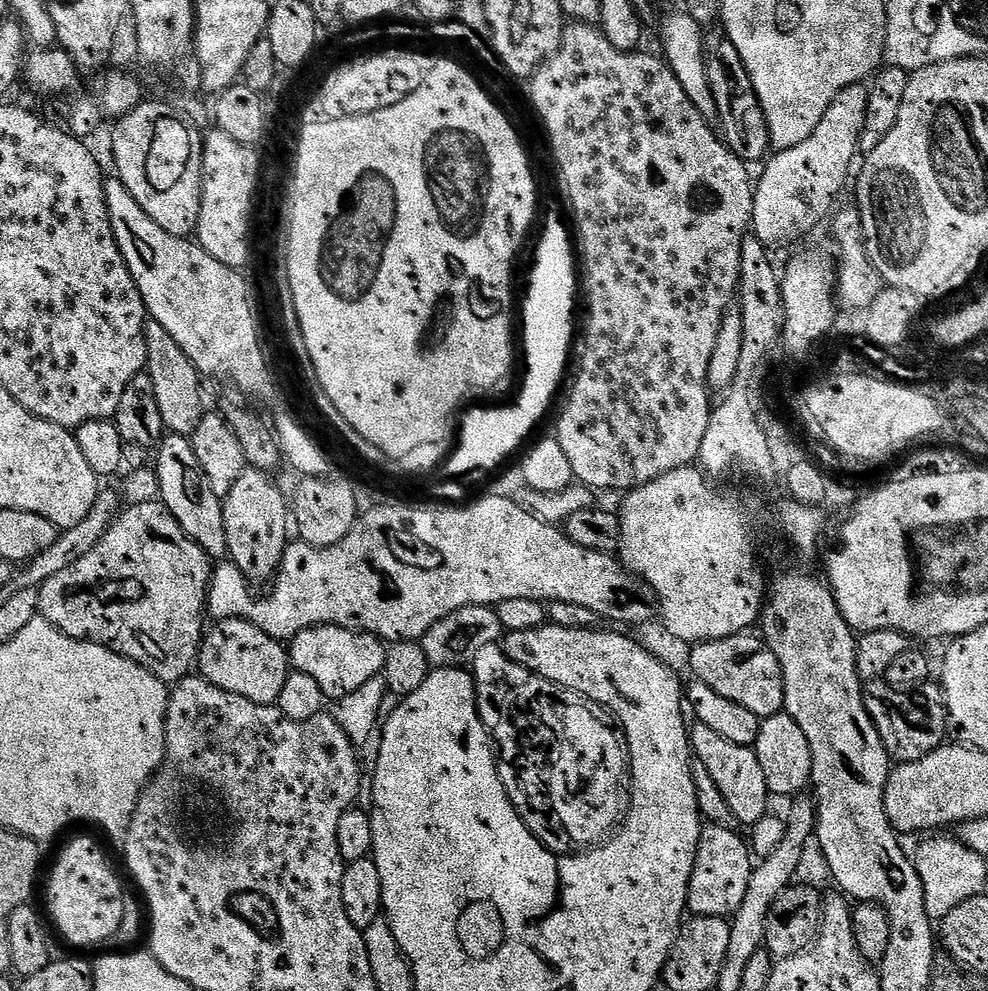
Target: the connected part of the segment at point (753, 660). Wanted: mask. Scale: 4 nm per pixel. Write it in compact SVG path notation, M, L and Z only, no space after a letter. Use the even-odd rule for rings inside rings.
M737 634L722 636L717 640L705 640L691 645L692 657L688 664L691 675L706 682L710 690L718 690L722 698L746 706L746 710L761 718L772 716L784 706L784 683L780 677L780 667L767 644L759 635Z

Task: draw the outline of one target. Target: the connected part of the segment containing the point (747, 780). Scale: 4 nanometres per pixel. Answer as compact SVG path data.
M695 722L687 725L688 730L688 747L691 755L706 770L710 770L710 778L714 778L714 783L718 786L726 806L730 806L733 817L747 826L754 826L766 815L764 808L770 799L768 783L762 774L762 766L758 766L758 758L755 751L747 744L730 742L722 738L722 734L714 734L710 726L697 724Z

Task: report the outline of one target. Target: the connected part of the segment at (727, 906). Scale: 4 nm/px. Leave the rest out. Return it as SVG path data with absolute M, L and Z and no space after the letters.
M711 822L703 825L705 828L700 832L700 841L696 844L696 861L692 864L692 877L688 880L688 908L693 917L697 916L724 916L733 911L734 905L741 899L744 892L750 865L748 866L749 845L734 832L731 827L714 824Z

